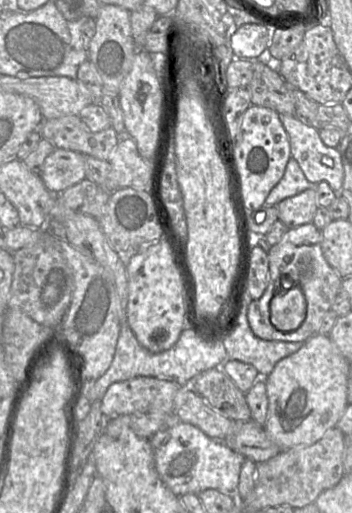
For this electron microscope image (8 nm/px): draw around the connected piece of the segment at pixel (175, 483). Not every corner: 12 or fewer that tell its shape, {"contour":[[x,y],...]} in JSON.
{"contour":[[179,421],[149,443],[176,496],[236,493],[247,459]]}

